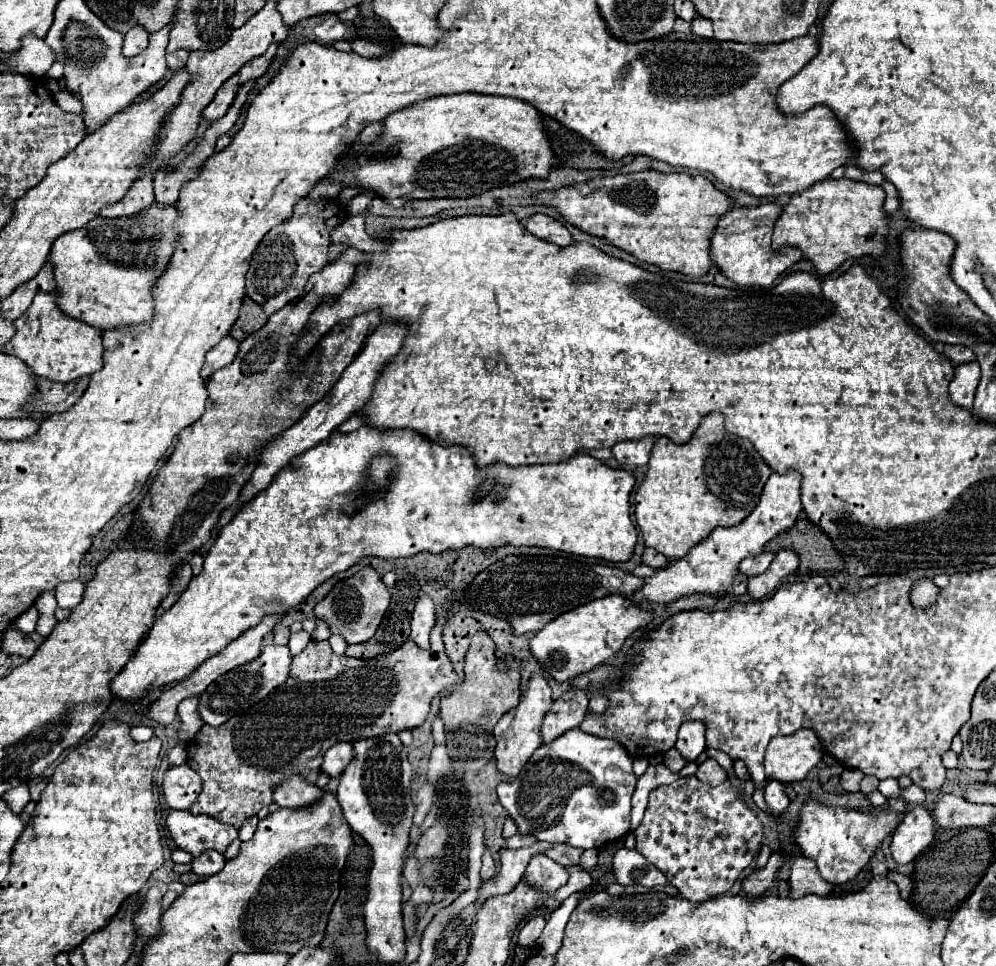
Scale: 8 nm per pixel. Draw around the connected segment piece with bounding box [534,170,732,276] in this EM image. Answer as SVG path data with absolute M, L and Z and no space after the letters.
M654 170L636 172L636 174L616 174L616 176L602 176L590 182L580 182L578 186L564 186L562 190L552 192L538 192L534 194L534 204L548 206L558 210L566 222L574 224L576 228L602 236L610 240L614 246L626 250L628 254L654 264L666 272L680 272L688 276L704 276L712 268L710 260L710 234L718 218L732 208L732 202L726 194L714 188L714 184L704 176L688 176L684 172L676 174L662 174Z

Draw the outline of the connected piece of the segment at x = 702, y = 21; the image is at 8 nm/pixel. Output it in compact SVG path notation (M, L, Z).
M696 16L692 20L692 32L702 38L712 38L712 20L708 20L704 16Z

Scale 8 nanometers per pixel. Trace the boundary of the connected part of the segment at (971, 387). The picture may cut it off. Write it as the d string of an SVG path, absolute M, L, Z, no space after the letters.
M968 362L958 366L954 380L950 382L950 392L948 392L950 400L960 408L972 408L978 378L980 378L978 362Z

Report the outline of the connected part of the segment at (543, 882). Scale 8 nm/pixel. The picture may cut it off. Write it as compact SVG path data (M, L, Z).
M534 854L528 868L526 868L526 880L538 888L538 890L550 890L556 892L560 886L568 882L568 870L554 860L550 860L544 854Z

